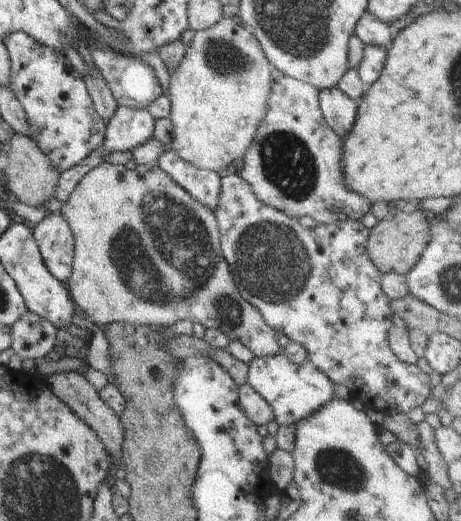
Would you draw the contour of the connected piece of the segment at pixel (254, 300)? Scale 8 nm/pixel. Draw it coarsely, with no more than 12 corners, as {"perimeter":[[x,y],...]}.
{"perimeter":[[221,178],[241,297],[365,411],[408,413],[370,229],[306,228]]}

